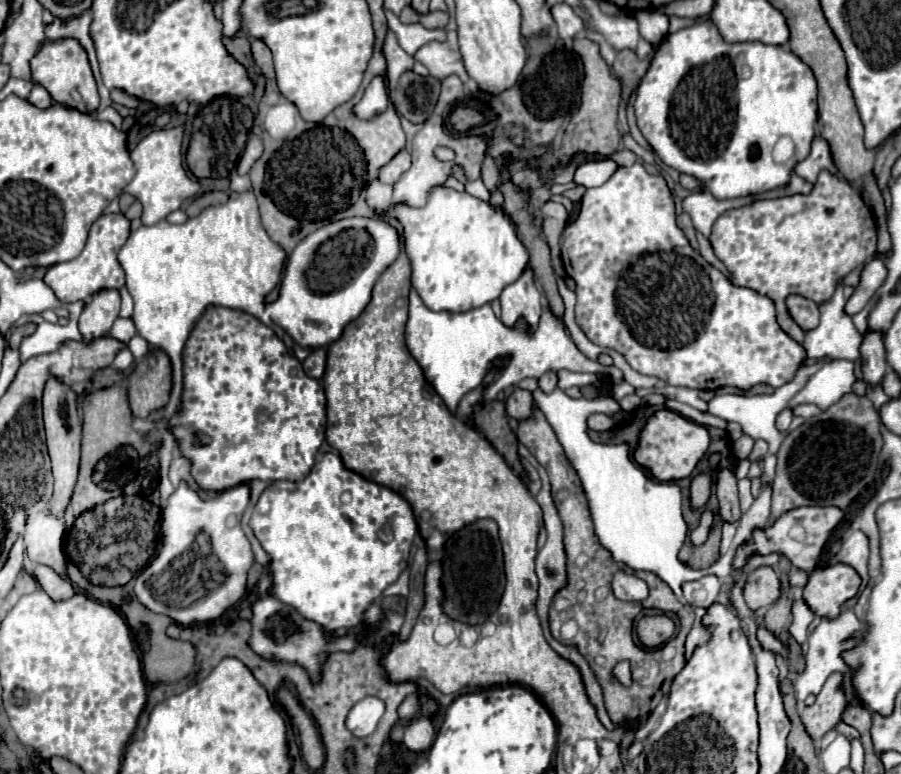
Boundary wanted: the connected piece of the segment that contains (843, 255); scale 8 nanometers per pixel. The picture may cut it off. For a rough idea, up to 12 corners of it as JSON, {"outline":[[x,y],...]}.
{"outline":[[820,172],[808,196],[758,200],[712,226],[714,252],[776,302],[816,304],[876,252],[860,190]]}

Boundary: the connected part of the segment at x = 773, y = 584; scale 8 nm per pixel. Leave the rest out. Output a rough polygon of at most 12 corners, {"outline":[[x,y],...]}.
{"outline":[[770,566],[746,578],[750,610],[770,606],[780,596],[780,580]]}

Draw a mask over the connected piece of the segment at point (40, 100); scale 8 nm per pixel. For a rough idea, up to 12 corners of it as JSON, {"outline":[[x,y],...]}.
{"outline":[[34,84],[28,98],[36,108],[50,106],[50,94]]}

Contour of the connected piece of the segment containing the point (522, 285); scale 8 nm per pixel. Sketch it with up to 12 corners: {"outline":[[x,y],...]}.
{"outline":[[534,270],[500,294],[506,326],[526,318],[534,330],[542,314],[542,292]]}

